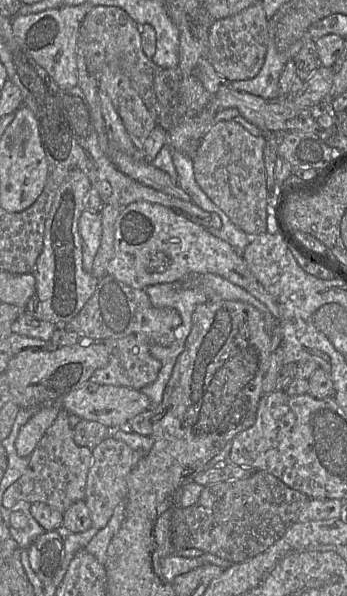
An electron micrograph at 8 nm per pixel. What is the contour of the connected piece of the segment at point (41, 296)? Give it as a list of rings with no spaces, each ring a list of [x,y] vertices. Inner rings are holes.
[[[80,169],[71,170],[55,195],[45,222],[43,248],[32,272],[36,289],[25,307],[25,313],[60,327],[71,321],[93,295],[99,279],[83,268],[82,239],[78,221],[85,210],[85,199],[91,188]]]

